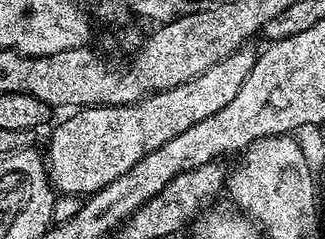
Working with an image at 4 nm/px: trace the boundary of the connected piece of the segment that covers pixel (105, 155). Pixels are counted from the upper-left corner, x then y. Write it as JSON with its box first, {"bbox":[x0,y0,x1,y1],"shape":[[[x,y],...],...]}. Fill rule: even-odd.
{"bbox":[46,46,257,198],"shape":[[[245,46],[230,54],[230,58],[222,58],[222,62],[214,62],[214,66],[206,70],[206,74],[198,74],[198,78],[182,86],[174,86],[165,92],[153,92],[135,104],[89,106],[73,111],[71,113],[73,116],[69,120],[62,121],[53,130],[52,141],[48,144],[48,152],[46,151],[46,171],[53,189],[60,194],[87,198],[92,193],[110,186],[114,178],[122,178],[122,174],[126,174],[126,170],[130,170],[134,162],[146,158],[150,150],[158,150],[158,146],[166,146],[166,142],[182,134],[182,130],[190,130],[190,126],[202,122],[202,118],[210,118],[210,114],[218,114],[222,106],[228,105],[237,96],[242,82],[246,82],[250,70],[254,70],[257,55],[257,49]]]}

